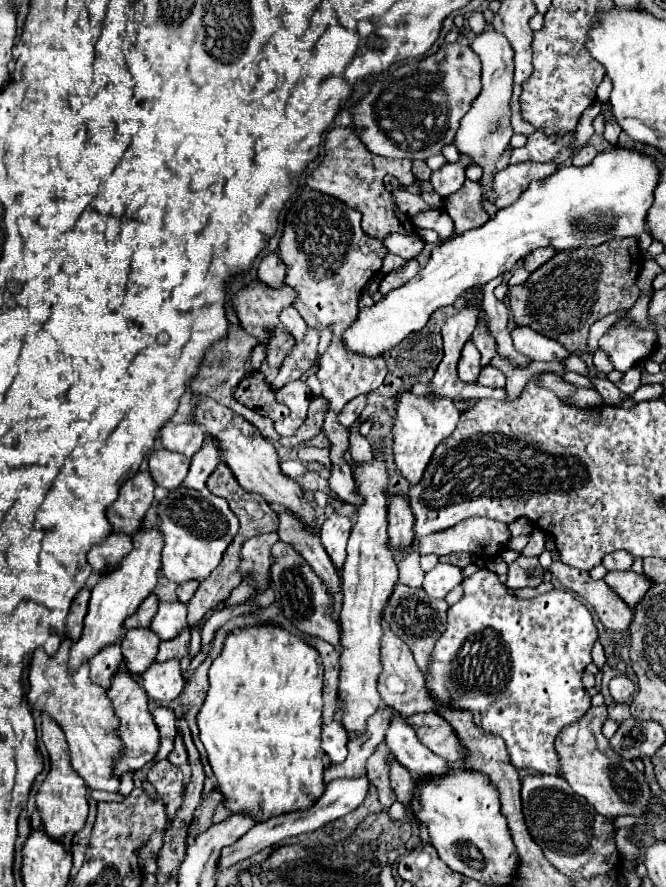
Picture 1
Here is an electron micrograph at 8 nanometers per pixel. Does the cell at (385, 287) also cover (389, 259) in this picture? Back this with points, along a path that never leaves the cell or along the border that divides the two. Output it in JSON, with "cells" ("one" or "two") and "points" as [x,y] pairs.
{"cells":"two","points":[[386,274],[389,274],[390,272],[392,272],[392,270],[396,270],[396,268],[404,267],[405,261]]}

